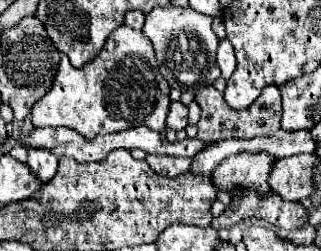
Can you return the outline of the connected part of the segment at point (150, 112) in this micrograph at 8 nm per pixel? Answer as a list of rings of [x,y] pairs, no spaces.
[[[120,25],[106,39],[104,49],[84,67],[76,69],[66,55],[52,89],[32,107],[34,127],[70,127],[86,137],[118,133],[130,127],[146,125],[162,133],[164,119],[170,105],[170,87],[158,71],[158,61],[150,39],[142,31]]]

